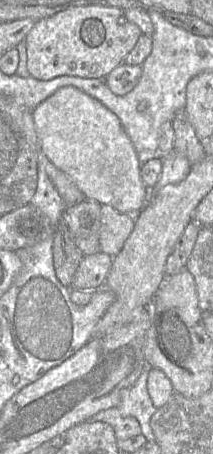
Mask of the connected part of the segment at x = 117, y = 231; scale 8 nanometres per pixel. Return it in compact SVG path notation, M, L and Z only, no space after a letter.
M101 205L100 251L112 258L122 249L135 224L135 216L116 211L110 205Z

